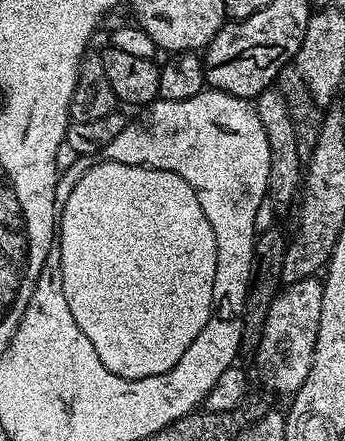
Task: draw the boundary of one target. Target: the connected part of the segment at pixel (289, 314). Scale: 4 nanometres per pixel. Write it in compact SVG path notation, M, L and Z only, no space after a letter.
M319 277L305 278L304 280L291 282L283 287L285 289L282 291L275 299L274 297L269 301L267 305L267 312L265 318L265 324L263 326L263 332L261 332L259 344L255 347L254 354L256 354L256 360L258 362L258 374L262 380L261 385L268 389L269 391L278 393L287 392L287 394L293 394L295 391L302 387L304 380L307 379L308 372L311 370L312 356L314 355L314 348L316 342L316 336L319 334L320 326L320 311L323 307L323 288L322 282Z

